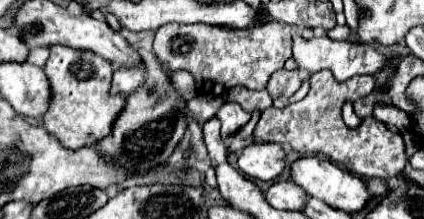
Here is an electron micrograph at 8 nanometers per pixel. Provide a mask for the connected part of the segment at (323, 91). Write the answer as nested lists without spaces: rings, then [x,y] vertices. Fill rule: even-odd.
[[[318,71],[310,77],[310,83],[312,89],[302,101],[290,103],[284,109],[270,107],[262,113],[252,133],[256,141],[290,145],[290,149],[302,155],[324,153],[334,161],[342,163],[350,173],[360,175],[364,179],[370,177],[392,179],[404,171],[404,167],[408,165],[408,157],[406,157],[402,135],[390,131],[384,123],[372,117],[364,119],[358,129],[348,129],[342,121],[342,105],[346,101],[356,101],[358,97],[366,97],[366,93],[374,89],[376,79],[372,75],[356,75],[344,83],[338,83],[330,71]]]

